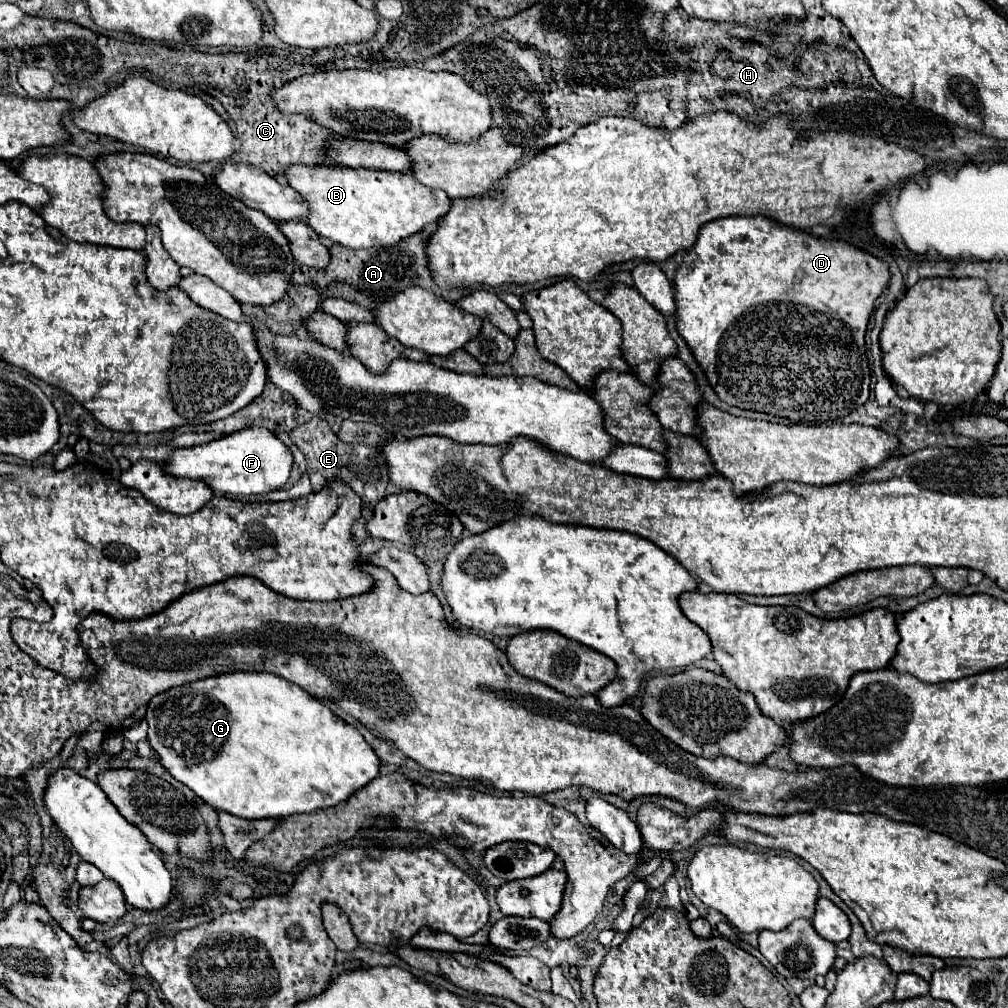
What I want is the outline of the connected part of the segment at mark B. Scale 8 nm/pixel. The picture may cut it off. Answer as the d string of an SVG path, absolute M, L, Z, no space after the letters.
M290 166L286 170L288 184L310 204L310 216L306 220L308 226L318 232L318 236L328 238L330 242L342 244L352 250L364 248L384 248L394 246L400 240L406 240L412 234L422 232L428 224L438 222L444 218L450 208L452 200L442 190L430 190L412 174L398 174L398 172L376 172L368 168L342 168L342 166Z

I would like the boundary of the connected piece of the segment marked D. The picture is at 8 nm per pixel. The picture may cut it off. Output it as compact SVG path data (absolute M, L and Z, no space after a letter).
M750 216L750 218L718 218L714 222L706 222L700 228L696 244L690 248L690 252L684 258L684 264L676 270L674 276L674 300L676 300L676 318L678 318L678 332L692 348L696 360L700 362L702 370L708 376L708 382L720 396L720 400L744 408L744 410L758 410L772 416L784 416L792 422L808 422L808 424L820 424L820 422L836 422L842 416L858 410L868 396L870 396L870 368L866 360L866 348L864 348L864 332L870 318L870 312L874 310L874 302L882 294L882 290L888 286L890 272L888 264L866 252L860 250L848 242L834 240L834 238L818 238L810 232L802 232L794 226L778 224L776 220L762 218L762 216Z

